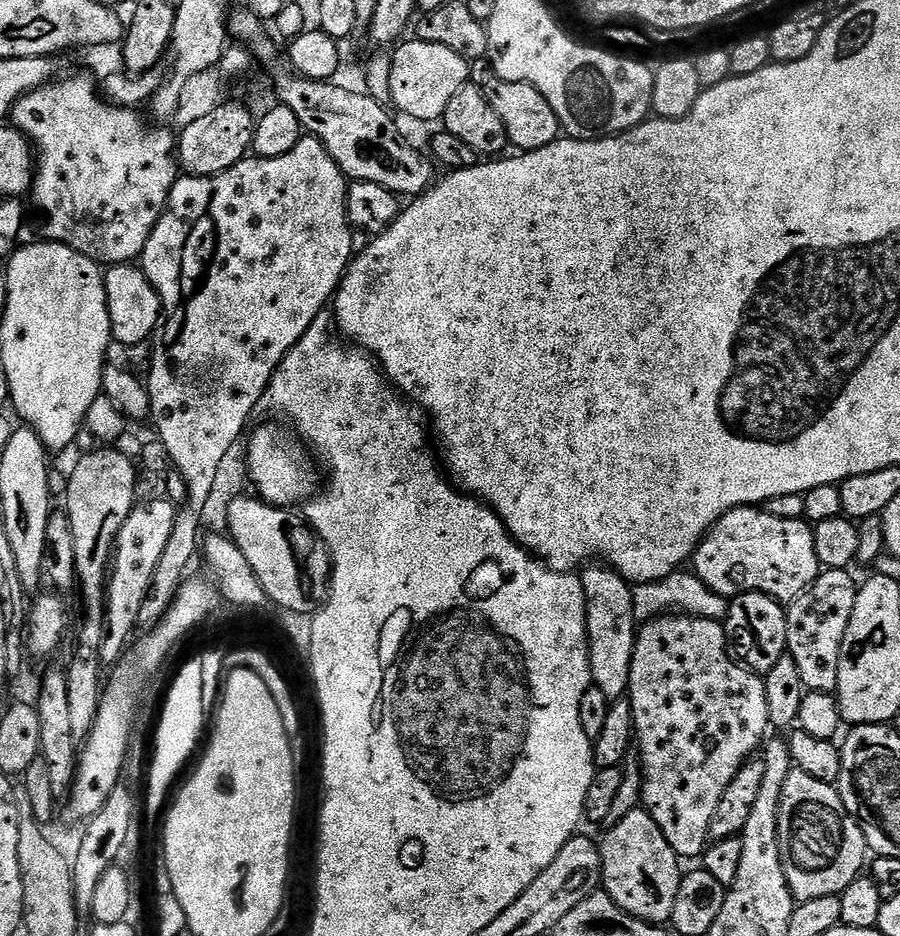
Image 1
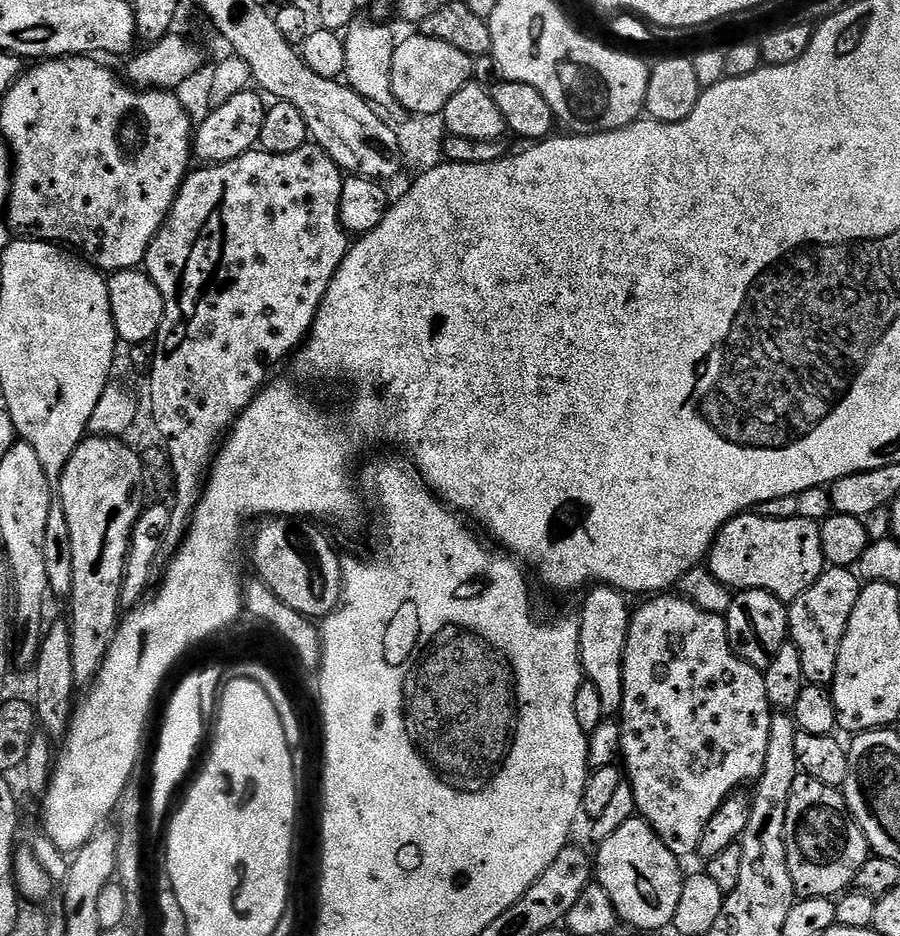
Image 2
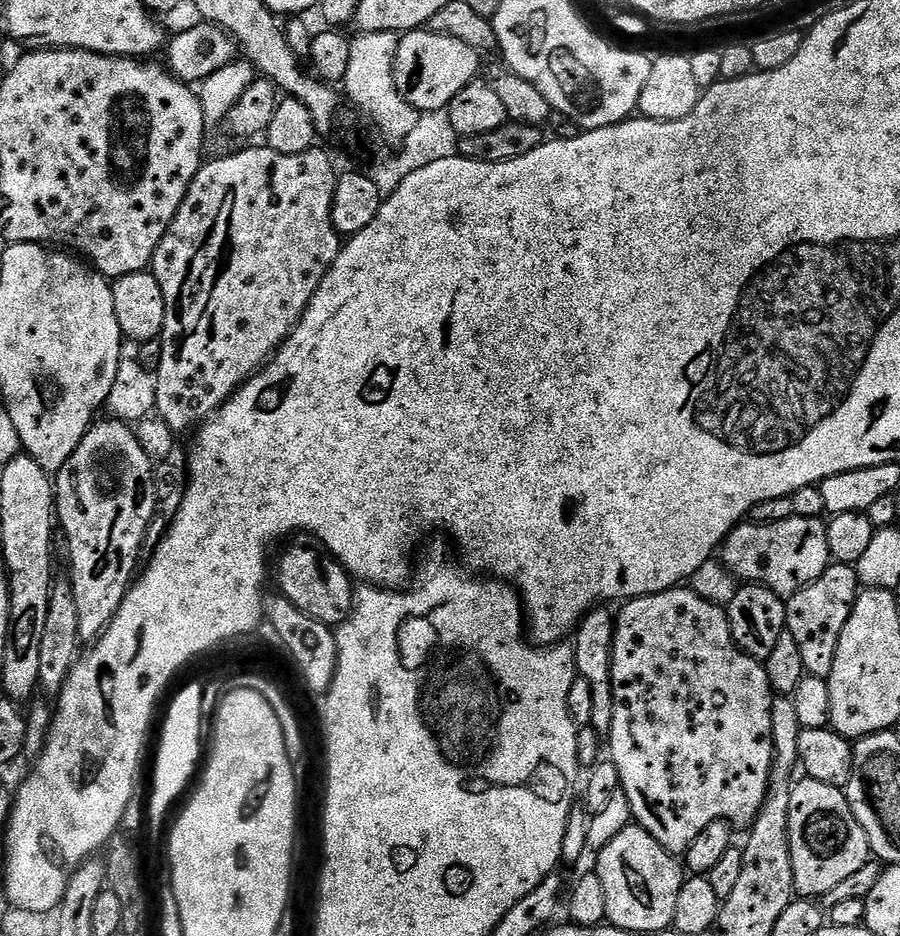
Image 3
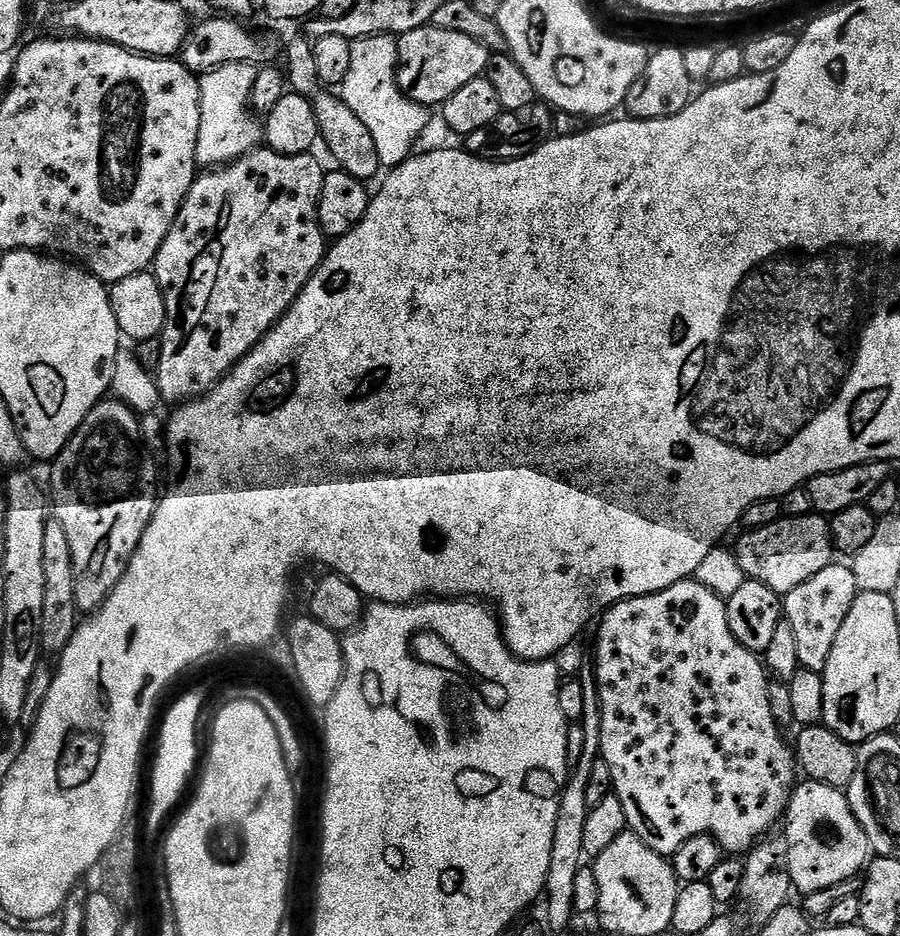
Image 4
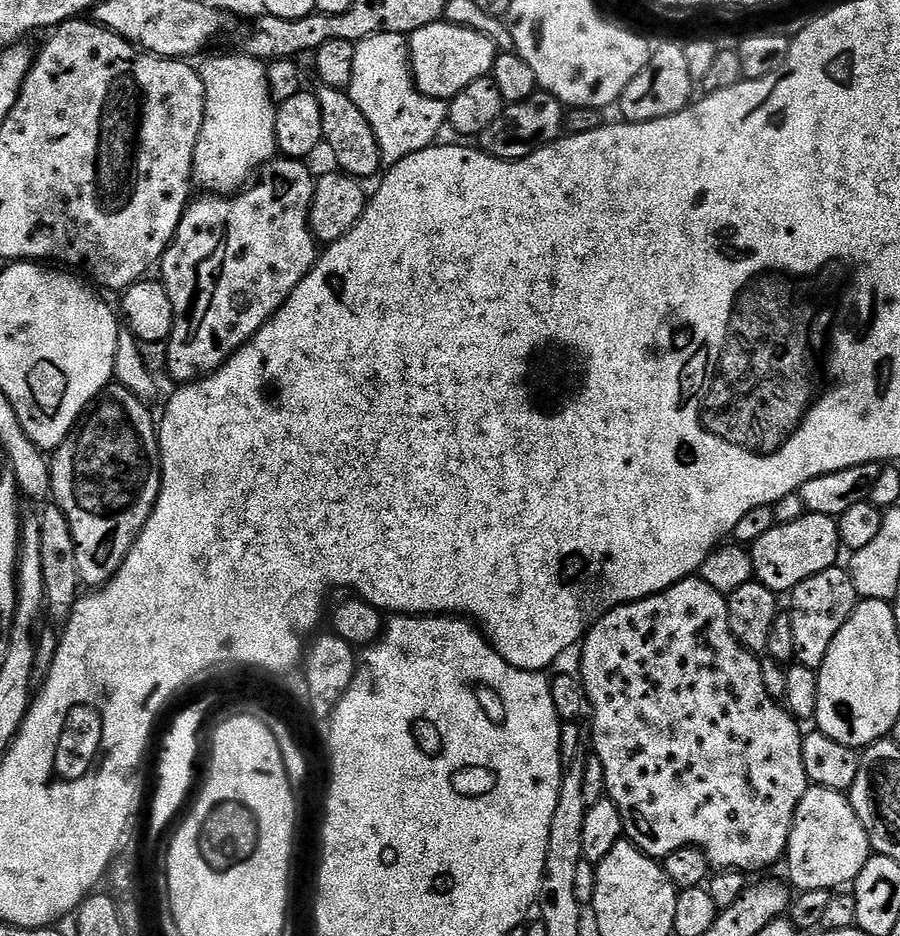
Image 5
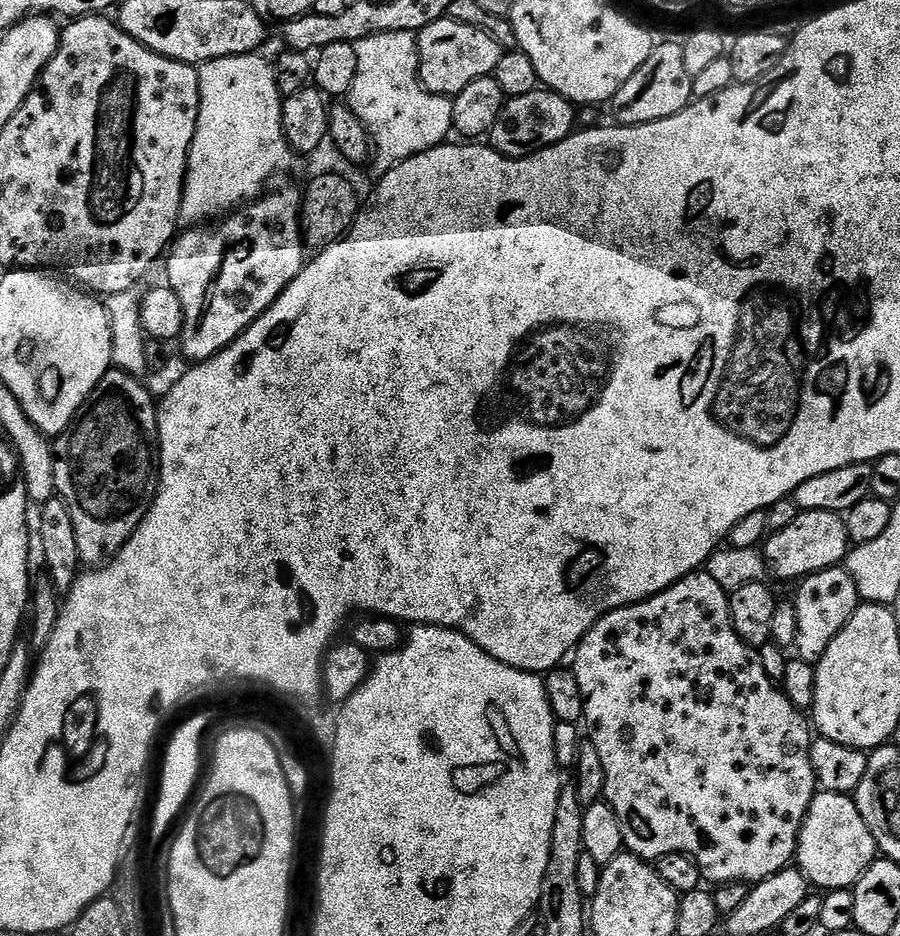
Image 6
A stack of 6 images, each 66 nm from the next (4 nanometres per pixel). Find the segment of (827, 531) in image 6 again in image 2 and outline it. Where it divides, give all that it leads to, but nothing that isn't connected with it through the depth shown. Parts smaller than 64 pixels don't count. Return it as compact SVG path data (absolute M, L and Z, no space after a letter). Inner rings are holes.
M741 514L726 522L716 536L711 550L706 557L708 571L718 578L728 588L743 590L766 590L780 600L791 602L799 598L825 570L824 555L822 554L822 538L820 524L810 522L801 516L789 520L763 520L755 514Z

